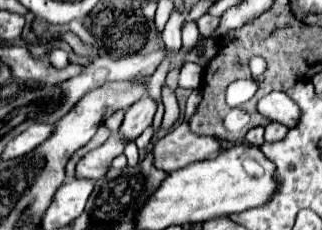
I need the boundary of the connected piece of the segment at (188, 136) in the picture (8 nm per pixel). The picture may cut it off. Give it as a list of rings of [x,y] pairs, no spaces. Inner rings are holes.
[[[194,90],[186,103],[184,120],[177,129],[169,131],[165,137],[161,137],[155,147],[155,167],[171,173],[175,169],[187,167],[197,161],[205,161],[209,157],[215,157],[221,153],[221,143],[215,137],[199,137],[191,133],[188,127],[188,121],[196,112],[202,101],[202,93]]]

